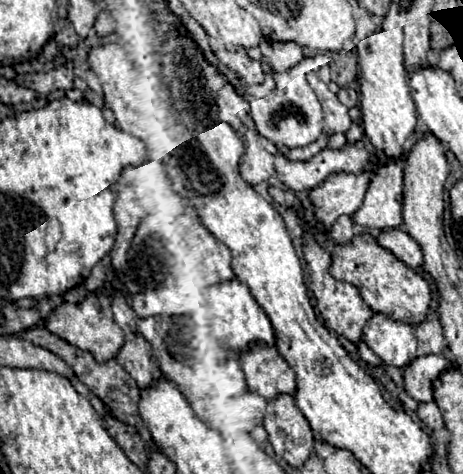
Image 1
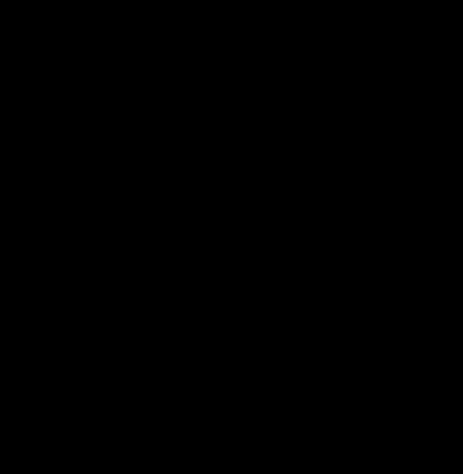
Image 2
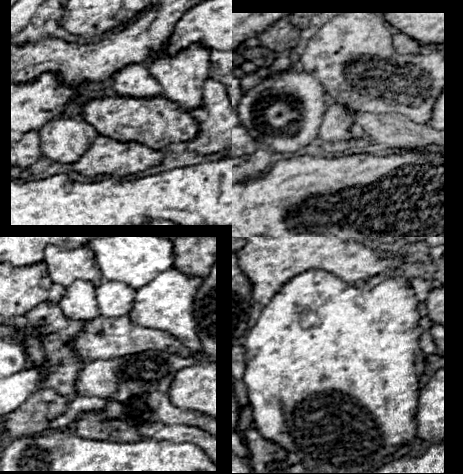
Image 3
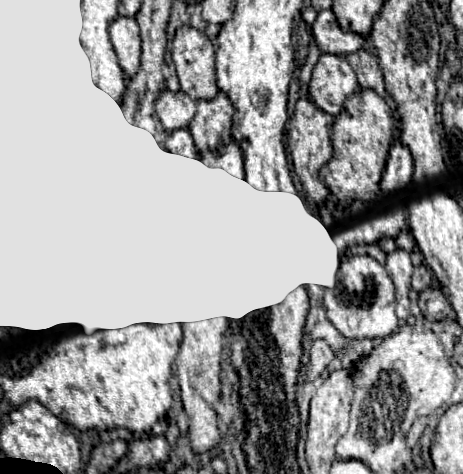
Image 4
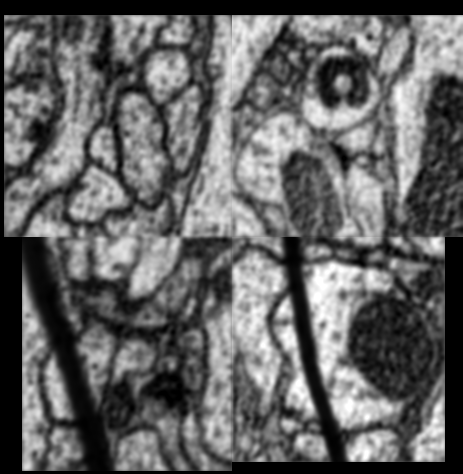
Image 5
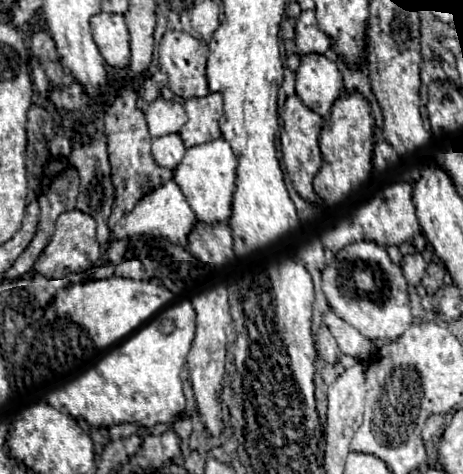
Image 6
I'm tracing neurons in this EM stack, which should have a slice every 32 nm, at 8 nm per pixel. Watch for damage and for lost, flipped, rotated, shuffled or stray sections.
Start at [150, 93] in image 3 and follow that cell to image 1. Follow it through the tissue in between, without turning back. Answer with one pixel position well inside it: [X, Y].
[401, 243]

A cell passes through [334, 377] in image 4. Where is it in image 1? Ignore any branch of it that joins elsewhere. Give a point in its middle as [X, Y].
[220, 15]

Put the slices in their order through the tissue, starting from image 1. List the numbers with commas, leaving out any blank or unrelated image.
1, 4, 6, 5, 3

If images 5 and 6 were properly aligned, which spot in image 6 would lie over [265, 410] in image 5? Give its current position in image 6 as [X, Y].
[205, 411]

